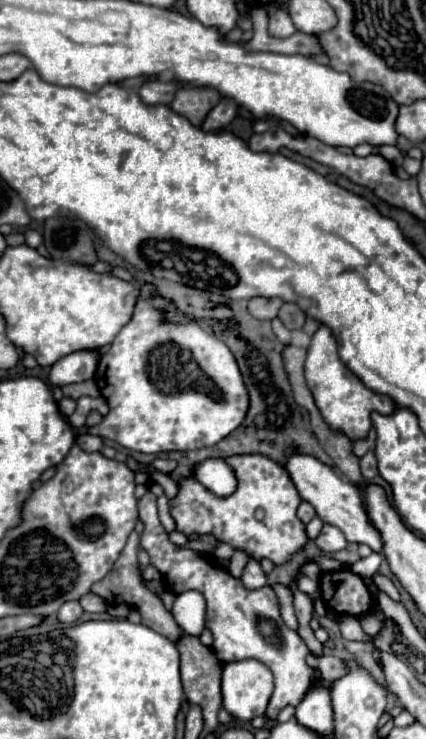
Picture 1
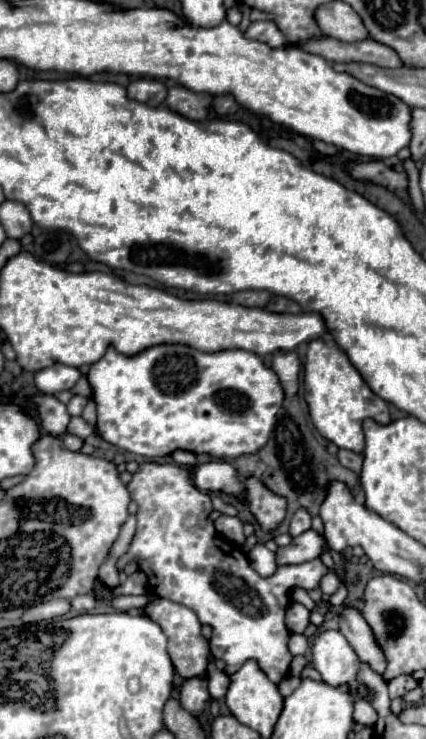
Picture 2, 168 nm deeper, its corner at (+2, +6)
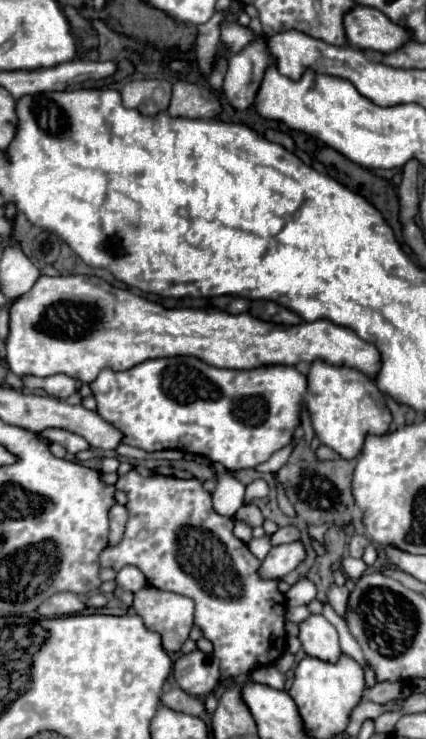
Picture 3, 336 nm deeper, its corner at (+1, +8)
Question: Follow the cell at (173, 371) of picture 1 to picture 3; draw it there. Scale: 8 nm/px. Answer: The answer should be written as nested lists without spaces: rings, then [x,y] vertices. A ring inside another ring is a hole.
[[[192,356],[146,360],[126,372],[102,370],[90,384],[98,402],[98,414],[124,432],[124,444],[154,452],[174,448],[184,454],[206,456],[210,462],[226,470],[256,468],[266,462],[276,450],[290,444],[296,426],[300,424],[304,394],[308,380],[294,366],[264,366],[254,370],[220,370]]]

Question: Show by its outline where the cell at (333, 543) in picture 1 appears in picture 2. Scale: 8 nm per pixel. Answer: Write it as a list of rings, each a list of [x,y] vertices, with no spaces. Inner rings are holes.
[[[307,530],[305,534],[293,538],[293,542],[277,552],[277,564],[303,564],[307,560],[319,558],[321,552],[327,550],[327,540],[323,534],[315,530]]]

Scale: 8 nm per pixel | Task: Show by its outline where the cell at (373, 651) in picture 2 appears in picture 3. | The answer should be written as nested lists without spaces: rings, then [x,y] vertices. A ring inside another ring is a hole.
[[[330,584],[330,588],[328,588],[328,594],[326,594],[326,598],[328,598],[328,604],[336,610],[336,614],[340,614],[342,618],[344,618],[344,614],[346,614],[346,604],[348,604],[348,588],[346,586],[336,586],[336,584]]]

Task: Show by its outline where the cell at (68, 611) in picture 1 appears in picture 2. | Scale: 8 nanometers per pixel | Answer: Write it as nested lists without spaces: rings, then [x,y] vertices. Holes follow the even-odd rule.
[[[91,594],[85,596],[77,596],[71,600],[71,610],[79,610],[79,612],[89,612],[95,608],[95,598]]]

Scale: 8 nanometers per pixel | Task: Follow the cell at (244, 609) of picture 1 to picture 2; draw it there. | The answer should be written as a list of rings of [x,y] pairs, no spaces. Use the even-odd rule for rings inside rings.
[[[145,462],[145,464],[141,464],[141,470],[135,474],[133,482],[127,484],[127,488],[131,492],[131,498],[139,506],[137,532],[135,532],[129,552],[119,560],[119,568],[123,568],[129,558],[137,558],[139,568],[147,574],[151,590],[155,594],[159,594],[161,598],[167,598],[171,602],[189,606],[197,614],[201,624],[209,624],[213,628],[211,652],[215,658],[219,658],[227,664],[225,672],[233,672],[245,660],[255,658],[259,662],[261,670],[269,676],[269,680],[279,684],[287,676],[291,660],[293,660],[293,656],[287,648],[291,634],[285,626],[285,610],[291,600],[291,590],[297,587],[305,590],[319,588],[321,578],[327,574],[327,566],[319,558],[315,558],[315,560],[295,564],[295,566],[279,566],[271,578],[261,578],[251,568],[249,558],[245,556],[245,552],[239,546],[235,546],[227,540],[219,540],[221,536],[215,532],[213,522],[209,520],[209,514],[213,510],[209,494],[199,492],[191,484],[189,470],[185,470],[177,464]]]

